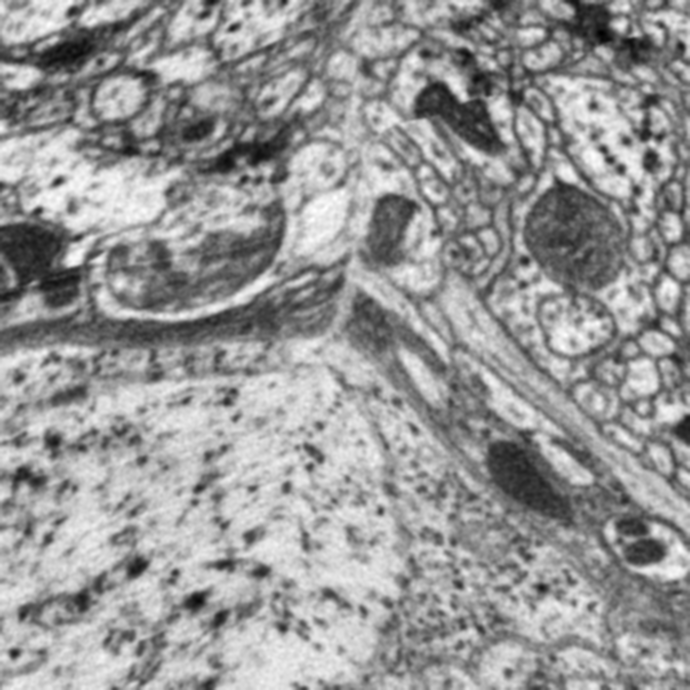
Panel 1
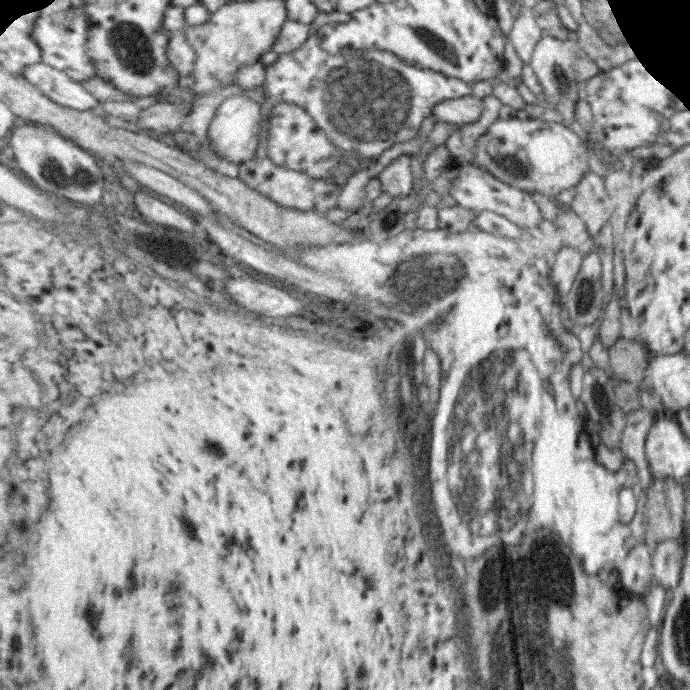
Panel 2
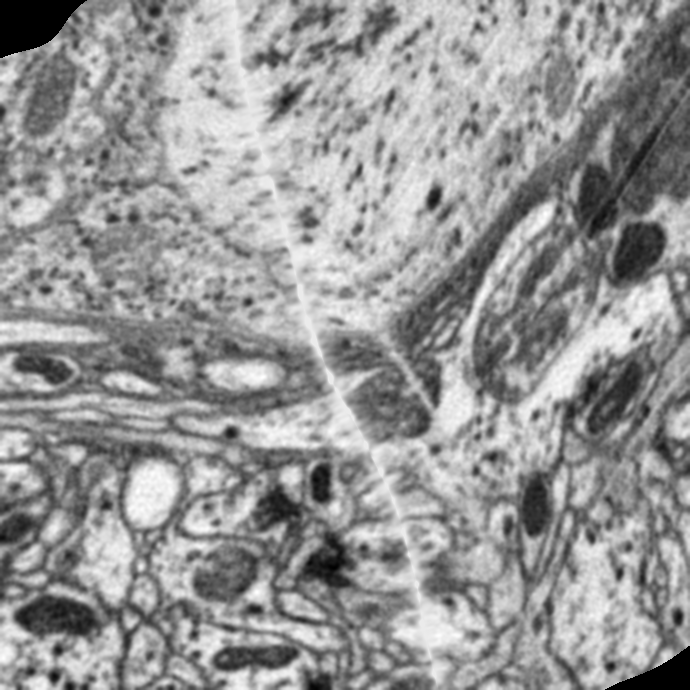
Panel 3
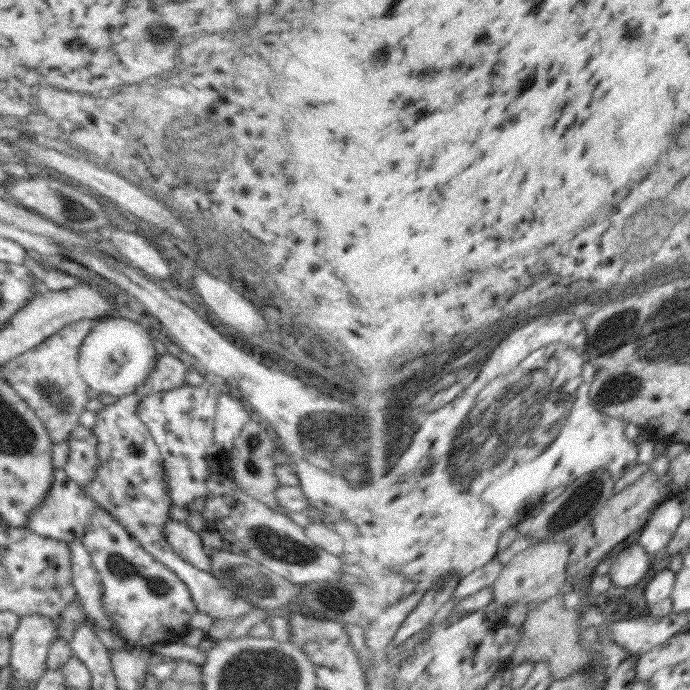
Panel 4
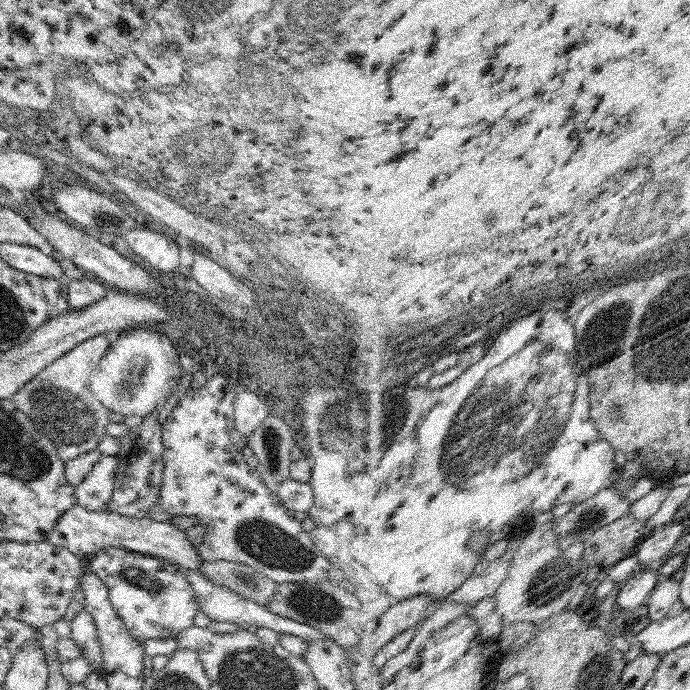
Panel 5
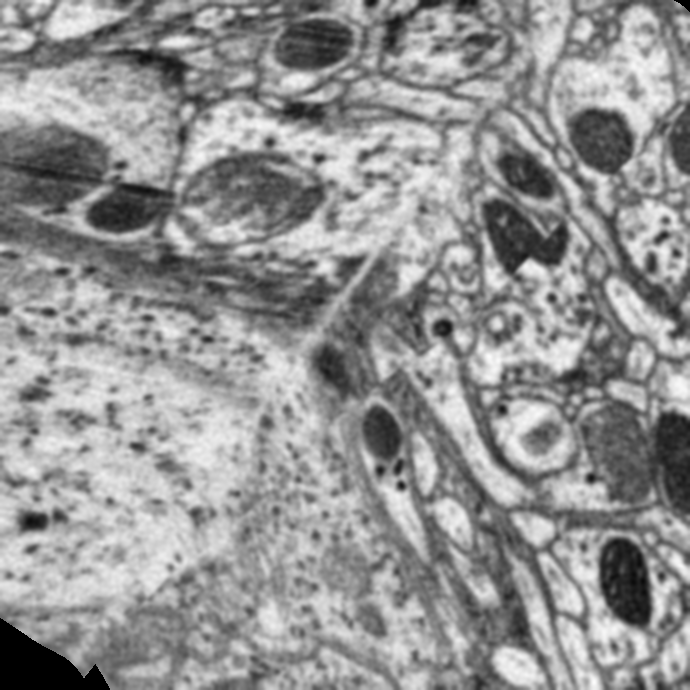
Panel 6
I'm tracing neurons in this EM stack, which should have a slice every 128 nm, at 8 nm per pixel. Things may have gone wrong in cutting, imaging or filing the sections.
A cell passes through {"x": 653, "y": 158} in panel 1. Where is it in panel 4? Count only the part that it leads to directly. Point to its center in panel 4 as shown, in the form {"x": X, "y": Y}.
{"x": 149, "y": 605}

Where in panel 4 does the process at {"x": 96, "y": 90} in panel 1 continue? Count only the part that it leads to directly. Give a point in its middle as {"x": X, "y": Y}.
{"x": 630, "y": 566}

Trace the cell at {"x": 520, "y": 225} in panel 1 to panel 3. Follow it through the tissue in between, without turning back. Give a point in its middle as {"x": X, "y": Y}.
{"x": 228, "y": 580}

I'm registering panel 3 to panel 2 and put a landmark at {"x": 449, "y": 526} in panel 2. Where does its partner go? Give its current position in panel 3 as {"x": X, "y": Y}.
{"x": 540, "y": 217}

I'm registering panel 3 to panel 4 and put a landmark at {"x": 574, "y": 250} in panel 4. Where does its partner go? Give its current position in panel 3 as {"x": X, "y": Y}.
{"x": 514, "y": 125}

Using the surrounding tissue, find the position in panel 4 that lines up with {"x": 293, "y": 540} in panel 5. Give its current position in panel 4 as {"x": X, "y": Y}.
{"x": 291, "y": 538}

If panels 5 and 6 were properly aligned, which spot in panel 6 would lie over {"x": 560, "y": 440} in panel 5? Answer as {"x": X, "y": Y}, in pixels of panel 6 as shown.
{"x": 216, "y": 152}

